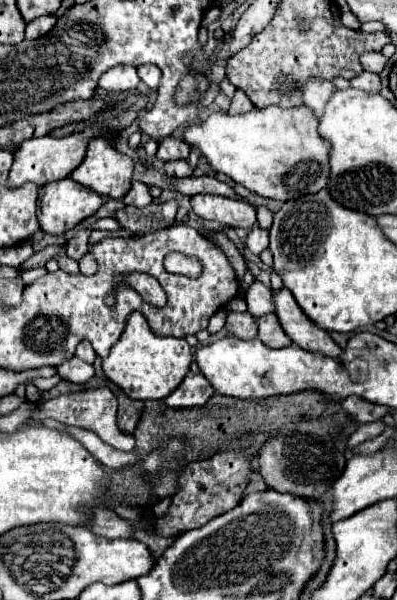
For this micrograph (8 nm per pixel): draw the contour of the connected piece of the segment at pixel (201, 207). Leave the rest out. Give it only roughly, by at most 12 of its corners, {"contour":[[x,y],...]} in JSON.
{"contour":[[197,194],[197,216],[253,228],[255,208],[241,200]]}

